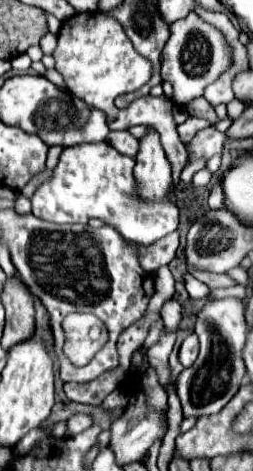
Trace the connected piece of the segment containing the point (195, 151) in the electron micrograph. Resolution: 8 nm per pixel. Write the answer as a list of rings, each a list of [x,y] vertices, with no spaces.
[[[209,126],[201,132],[197,132],[195,138],[189,142],[189,146],[191,146],[189,160],[195,160],[195,158],[207,158],[209,160],[211,156],[219,154],[225,138],[227,136],[223,132],[219,132],[215,126]]]

